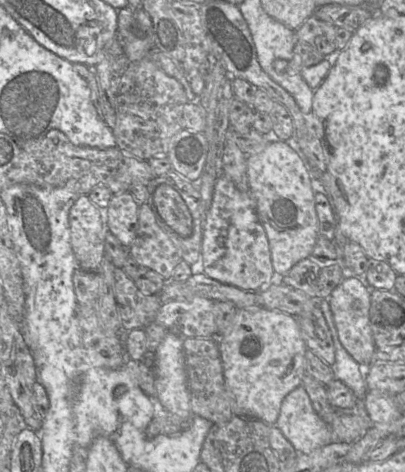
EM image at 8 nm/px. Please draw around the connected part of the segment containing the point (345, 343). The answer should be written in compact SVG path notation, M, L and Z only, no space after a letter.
M345 276L328 298L338 332L338 338L345 350L363 368L367 368L371 365L372 356L377 350L369 319L369 309L371 304L370 295L371 288L362 278Z

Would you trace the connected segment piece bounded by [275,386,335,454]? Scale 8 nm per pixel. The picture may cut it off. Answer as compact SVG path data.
M303 386L284 398L275 425L301 454L309 454L335 441L329 426L315 412Z

